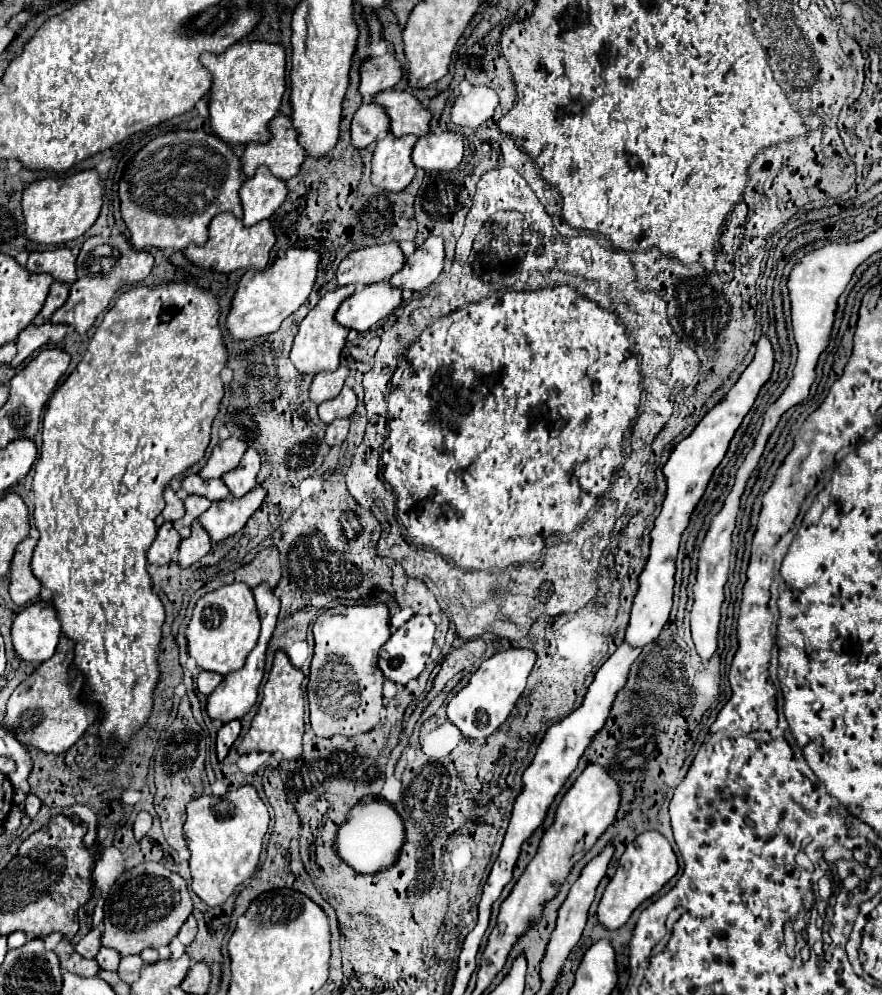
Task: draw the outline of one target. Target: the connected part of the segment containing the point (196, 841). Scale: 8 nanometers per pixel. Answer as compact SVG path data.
M243 785L235 791L225 793L223 797L215 797L215 795L197 797L187 805L187 821L183 827L183 835L191 851L191 859L189 859L191 877L193 877L191 889L209 907L221 907L233 895L237 885L253 877L253 873L259 867L259 855L263 849L263 837L267 833L267 827L269 827L269 811L253 785Z

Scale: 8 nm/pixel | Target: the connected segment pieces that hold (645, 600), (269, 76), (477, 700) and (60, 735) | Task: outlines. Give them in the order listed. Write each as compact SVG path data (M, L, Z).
M761 337L757 341L757 351L749 367L741 373L737 383L729 389L729 393L699 421L699 425L687 435L683 441L679 441L669 455L669 461L663 467L663 477L667 483L667 495L663 501L663 509L659 517L655 519L655 527L651 529L651 547L649 557L639 573L639 587L633 597L631 607L631 619L625 631L625 643L633 647L645 647L651 641L655 641L663 629L663 625L669 619L671 603L673 603L673 577L675 577L675 559L679 551L681 533L689 525L689 517L699 503L701 495L705 493L705 487L715 471L715 467L721 463L721 459L727 453L729 441L733 439L735 431L739 429L743 417L749 413L751 405L755 403L755 397L763 383L771 377L773 371L773 347L767 337Z
M243 41L231 45L225 53L203 53L201 65L211 73L209 125L211 131L229 145L269 141L267 121L277 115L285 93L285 51L281 45L263 41Z
M509 647L493 657L485 659L481 667L471 675L469 683L449 701L447 705L447 717L451 723L455 723L463 737L467 739L481 739L489 737L511 713L515 707L519 695L525 689L527 677L533 671L537 661L535 651L525 649L525 647Z
M61 637L57 651L51 659L41 663L9 697L5 723L3 727L23 745L35 747L43 753L65 753L81 735L83 731L95 723L97 709L87 707L79 701L79 691L83 679L77 681L69 679L69 667L73 661L73 641Z

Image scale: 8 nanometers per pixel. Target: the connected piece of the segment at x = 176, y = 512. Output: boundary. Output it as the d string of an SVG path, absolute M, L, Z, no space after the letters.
M171 487L165 489L165 509L163 509L163 517L165 521L177 521L185 515L185 507L183 507L183 501L175 495L175 491Z

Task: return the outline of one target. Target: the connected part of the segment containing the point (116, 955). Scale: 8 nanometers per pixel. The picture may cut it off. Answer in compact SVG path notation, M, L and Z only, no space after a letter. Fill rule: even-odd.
M103 947L95 959L97 959L97 963L101 965L101 969L107 969L107 971L117 971L119 961L121 961L121 953L119 953L119 951L115 951L115 949Z

